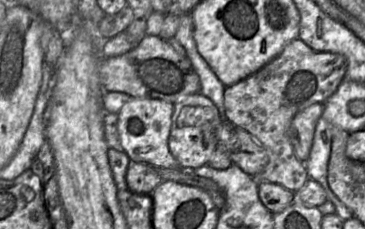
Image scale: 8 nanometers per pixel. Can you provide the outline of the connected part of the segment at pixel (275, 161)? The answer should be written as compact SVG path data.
M295 39L291 41L289 44L287 44L277 57L272 59L269 63L267 63L257 72L251 74L250 76L246 77L245 79L235 84L225 87L224 93L223 93L225 115L223 120L226 120L232 123L233 125L248 132L260 145L262 145L265 148L267 152L268 162L266 166L260 173L258 173L256 176L253 177L257 182L266 181L270 183L276 183L292 192L296 192L303 187L303 185L306 183L309 177L308 177L306 168L304 166L304 163L298 160L297 157L295 156L292 144L288 138L288 129L289 129L290 123L298 111L316 103L323 103L331 94L333 94L338 88L339 84L343 81L346 73L346 68L347 68L346 58L341 54L329 53L329 52L316 52L312 50L310 47L308 47L301 40Z

